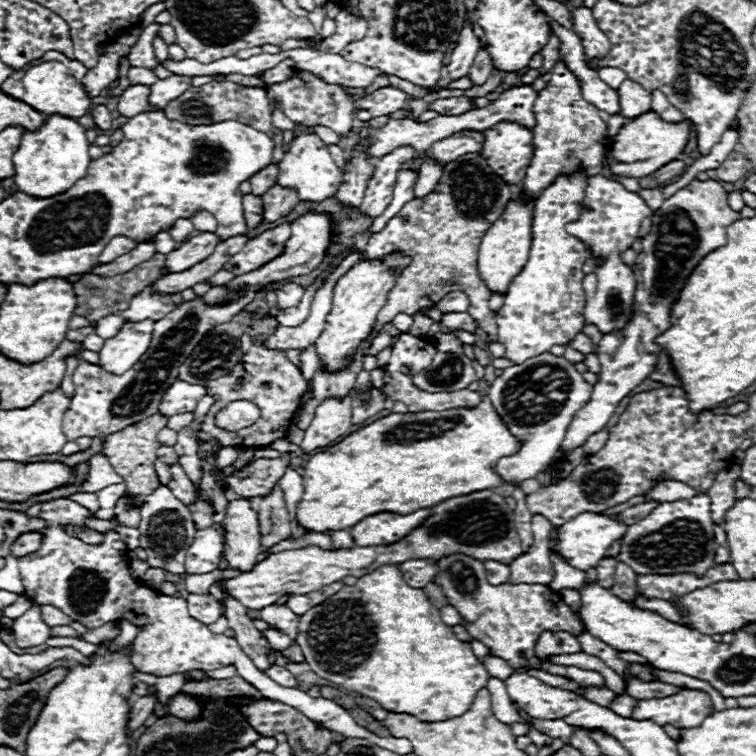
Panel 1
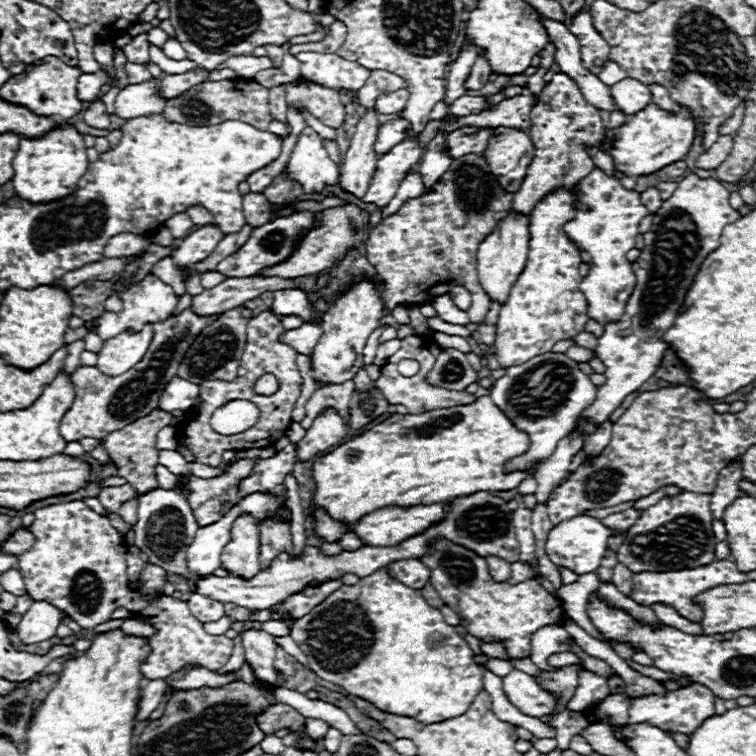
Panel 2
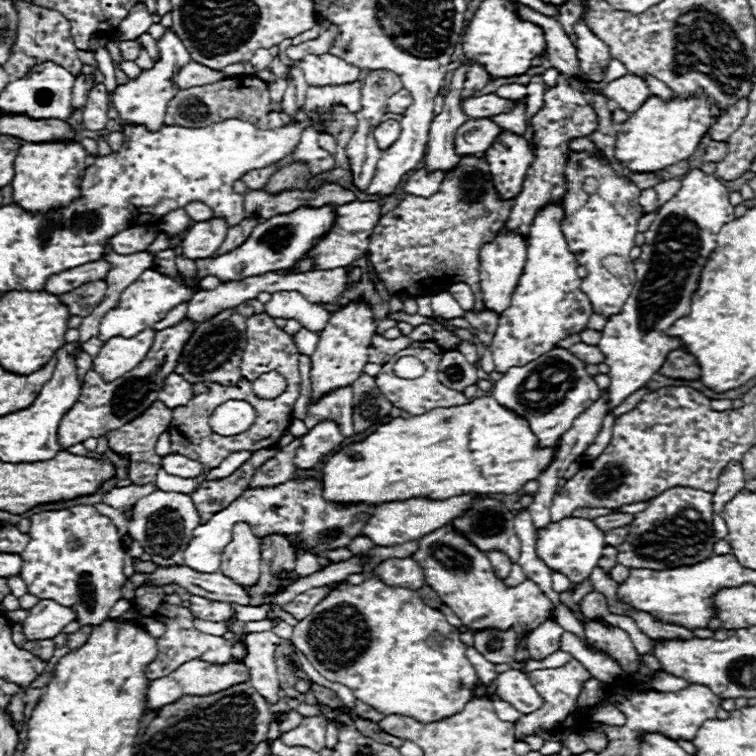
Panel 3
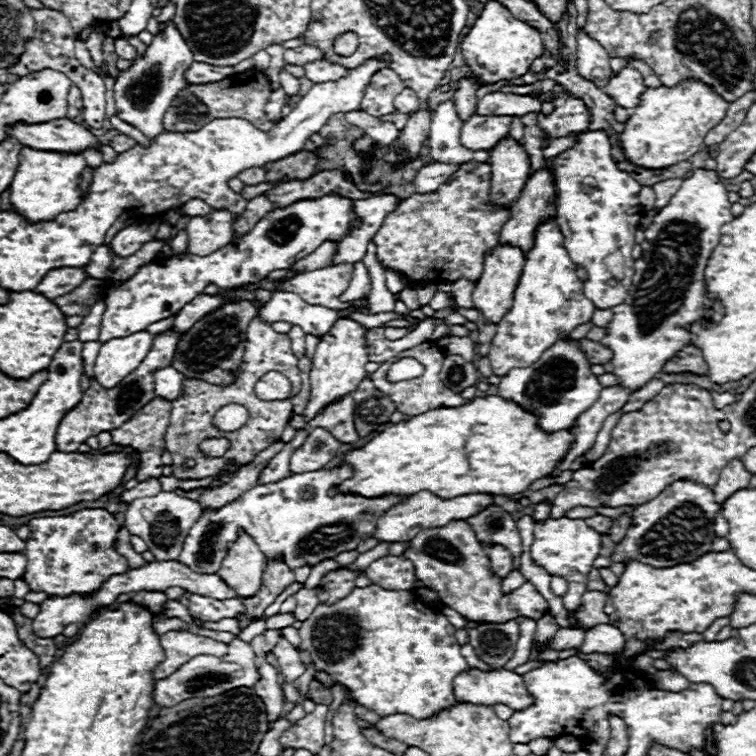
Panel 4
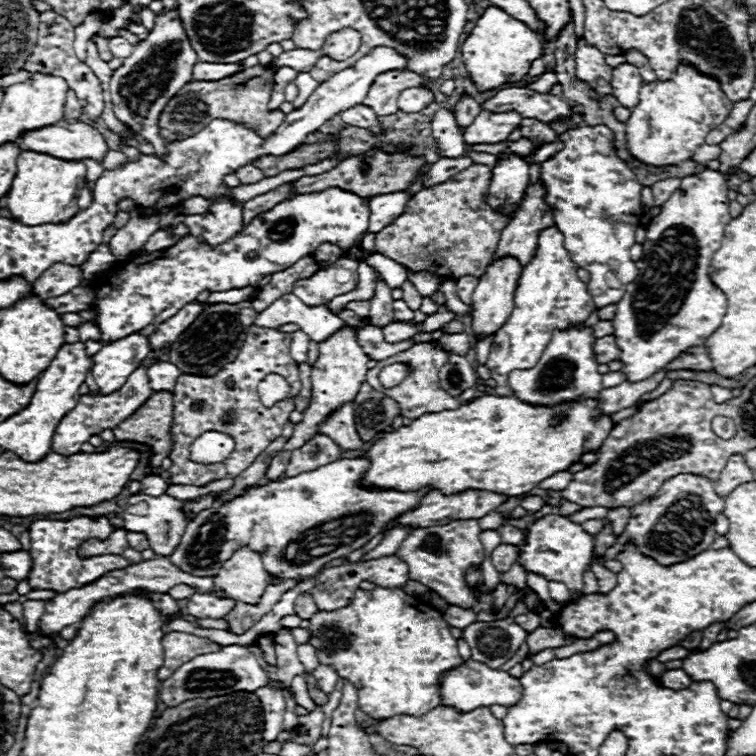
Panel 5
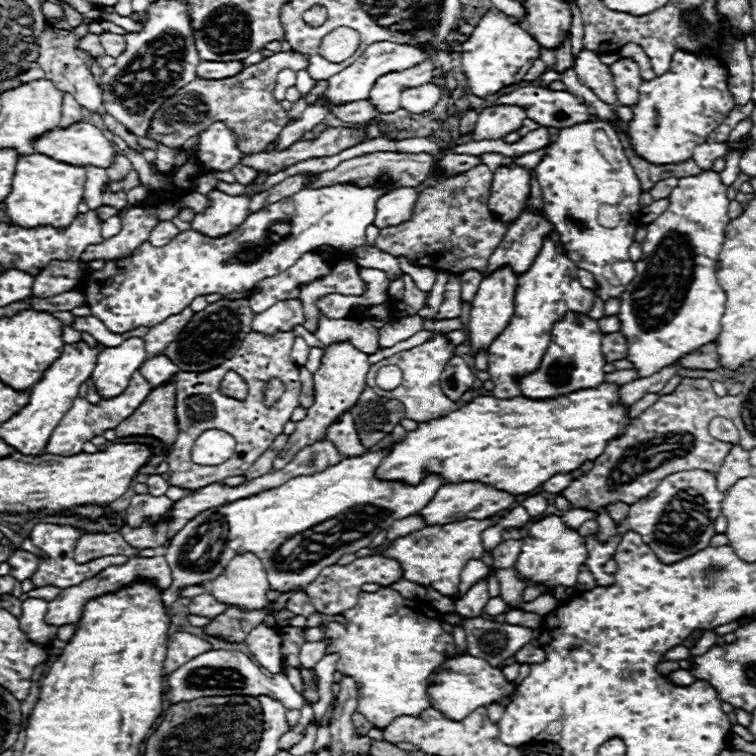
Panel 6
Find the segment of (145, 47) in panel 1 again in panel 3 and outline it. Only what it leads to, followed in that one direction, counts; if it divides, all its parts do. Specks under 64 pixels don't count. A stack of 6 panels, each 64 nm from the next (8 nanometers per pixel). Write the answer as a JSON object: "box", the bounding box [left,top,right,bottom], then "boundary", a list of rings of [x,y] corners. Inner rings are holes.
{"box":[120,40,140,60],"boundary":[[[138,40],[120,42],[120,54],[124,60],[136,60],[140,54],[140,42]]]}

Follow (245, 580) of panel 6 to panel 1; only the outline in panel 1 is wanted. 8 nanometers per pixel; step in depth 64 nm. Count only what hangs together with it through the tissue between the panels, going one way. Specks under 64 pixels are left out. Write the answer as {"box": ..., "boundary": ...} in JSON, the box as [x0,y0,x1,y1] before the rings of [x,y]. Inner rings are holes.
{"box":[224,500,260,572],"boundary":[[[248,500],[228,502],[224,546],[224,558],[228,566],[240,572],[250,572],[258,562],[258,554],[260,554],[260,528],[256,510],[250,508]]]}

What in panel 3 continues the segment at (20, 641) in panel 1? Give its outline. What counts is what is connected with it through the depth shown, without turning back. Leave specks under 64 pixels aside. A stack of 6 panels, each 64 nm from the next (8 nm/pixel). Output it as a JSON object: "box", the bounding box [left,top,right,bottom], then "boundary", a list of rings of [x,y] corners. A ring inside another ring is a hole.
{"box":[24,600,74,640],"boundary":[[[40,600],[24,620],[24,636],[28,640],[48,640],[58,636],[62,628],[74,620],[74,608],[62,606],[54,600]]]}

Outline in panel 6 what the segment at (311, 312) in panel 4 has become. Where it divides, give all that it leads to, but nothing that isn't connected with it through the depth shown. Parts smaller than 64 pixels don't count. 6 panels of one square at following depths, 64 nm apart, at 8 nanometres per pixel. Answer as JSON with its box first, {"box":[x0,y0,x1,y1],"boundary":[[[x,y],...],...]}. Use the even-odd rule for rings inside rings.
{"box":[252,300,380,354],"boundary":[[[284,300],[280,304],[274,304],[262,314],[256,314],[252,320],[252,330],[274,336],[278,332],[290,332],[294,326],[304,322],[302,304],[298,300]],[[322,316],[316,338],[326,346],[332,342],[350,342],[366,354],[374,354],[380,348],[378,330],[368,320],[328,320]]]}

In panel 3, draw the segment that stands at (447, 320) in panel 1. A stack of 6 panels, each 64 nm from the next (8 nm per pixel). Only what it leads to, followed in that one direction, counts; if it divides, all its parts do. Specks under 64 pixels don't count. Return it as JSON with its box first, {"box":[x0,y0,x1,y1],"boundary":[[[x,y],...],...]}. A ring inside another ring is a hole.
{"box":[430,290,462,318],"boundary":[[[448,290],[436,292],[432,296],[430,306],[434,310],[434,316],[440,316],[440,318],[458,318],[458,316],[462,316],[462,308],[456,304],[456,300],[452,298],[452,294]]]}

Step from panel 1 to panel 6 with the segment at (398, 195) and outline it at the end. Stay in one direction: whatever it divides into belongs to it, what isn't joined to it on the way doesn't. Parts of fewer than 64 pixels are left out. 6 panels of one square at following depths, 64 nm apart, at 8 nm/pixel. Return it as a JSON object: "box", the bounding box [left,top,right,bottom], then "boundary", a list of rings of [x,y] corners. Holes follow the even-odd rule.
{"box":[440,154,480,174],"boundary":[[[444,154],[444,158],[440,160],[444,172],[452,172],[452,174],[460,174],[466,172],[468,168],[474,168],[476,164],[480,164],[480,156],[470,156],[470,154]]]}

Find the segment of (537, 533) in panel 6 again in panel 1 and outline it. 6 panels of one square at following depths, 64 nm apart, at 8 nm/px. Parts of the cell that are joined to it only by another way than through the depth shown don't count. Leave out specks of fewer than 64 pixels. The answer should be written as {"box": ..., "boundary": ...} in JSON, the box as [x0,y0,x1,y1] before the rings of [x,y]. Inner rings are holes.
{"box":[556,512,628,572],"boundary":[[[584,512],[584,514],[578,514],[576,518],[572,518],[570,522],[564,522],[558,528],[560,532],[558,532],[556,550],[564,560],[568,560],[570,566],[586,572],[588,568],[594,568],[606,556],[606,548],[610,548],[610,544],[614,540],[620,540],[624,536],[626,528],[628,526],[612,520],[610,516],[602,516],[596,512]]]}

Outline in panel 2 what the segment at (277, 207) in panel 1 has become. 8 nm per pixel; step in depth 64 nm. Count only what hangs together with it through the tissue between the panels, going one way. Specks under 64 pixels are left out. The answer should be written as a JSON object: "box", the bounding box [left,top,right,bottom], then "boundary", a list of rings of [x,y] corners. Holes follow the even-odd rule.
{"box":[264,172,304,204],"boundary":[[[282,172],[280,176],[276,176],[276,180],[272,180],[272,184],[264,190],[264,196],[268,196],[268,200],[272,204],[282,204],[284,200],[296,200],[304,196],[302,186],[296,180],[290,180],[286,172]]]}

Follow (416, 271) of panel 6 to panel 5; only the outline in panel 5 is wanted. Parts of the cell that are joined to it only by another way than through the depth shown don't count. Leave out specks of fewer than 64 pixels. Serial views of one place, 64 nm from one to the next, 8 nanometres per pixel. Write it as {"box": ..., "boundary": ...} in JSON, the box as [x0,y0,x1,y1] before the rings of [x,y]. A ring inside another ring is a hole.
{"box":[406,268,440,297],"boundary":[[[406,268],[406,274],[408,274],[408,280],[414,284],[422,297],[431,297],[437,291],[440,278],[435,274],[414,272],[414,270],[408,270],[408,268]]]}

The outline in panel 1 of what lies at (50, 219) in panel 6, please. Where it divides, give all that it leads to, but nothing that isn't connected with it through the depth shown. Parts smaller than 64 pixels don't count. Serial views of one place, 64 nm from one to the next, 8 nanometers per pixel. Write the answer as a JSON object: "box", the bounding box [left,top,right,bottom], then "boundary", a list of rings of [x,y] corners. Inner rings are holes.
{"box":[14,114,88,198],"boundary":[[[52,114],[48,122],[36,132],[24,132],[20,146],[14,154],[14,184],[20,192],[34,198],[52,198],[72,188],[80,178],[86,176],[88,156],[86,130],[72,118]]]}

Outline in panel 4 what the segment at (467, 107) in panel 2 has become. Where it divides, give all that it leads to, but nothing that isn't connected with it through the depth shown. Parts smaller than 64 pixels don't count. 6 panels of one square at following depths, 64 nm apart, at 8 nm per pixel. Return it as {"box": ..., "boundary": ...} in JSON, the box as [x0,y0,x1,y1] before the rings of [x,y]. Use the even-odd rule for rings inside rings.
{"box":[476,92,556,116],"boundary":[[[494,92],[484,96],[482,100],[478,100],[478,108],[476,114],[484,112],[484,116],[492,116],[492,112],[504,116],[524,116],[528,112],[536,112],[536,114],[550,114],[552,110],[556,110],[554,102],[548,100],[538,100],[532,96],[520,96],[520,94],[510,94],[510,92]]]}

